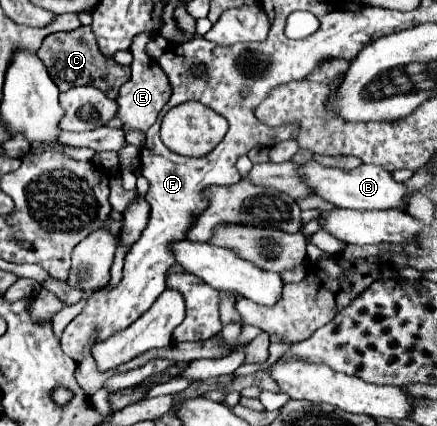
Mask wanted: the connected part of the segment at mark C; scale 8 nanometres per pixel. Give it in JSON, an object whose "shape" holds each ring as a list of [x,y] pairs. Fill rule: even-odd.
{"shape":[[[79,27],[69,33],[49,35],[43,41],[37,57],[41,57],[43,65],[47,67],[49,77],[55,81],[59,91],[67,91],[77,85],[93,85],[93,87],[101,89],[109,99],[117,99],[119,87],[123,83],[127,83],[127,79],[131,77],[129,67],[123,67],[115,59],[107,59],[99,53],[99,47],[97,47],[91,27]]]}

